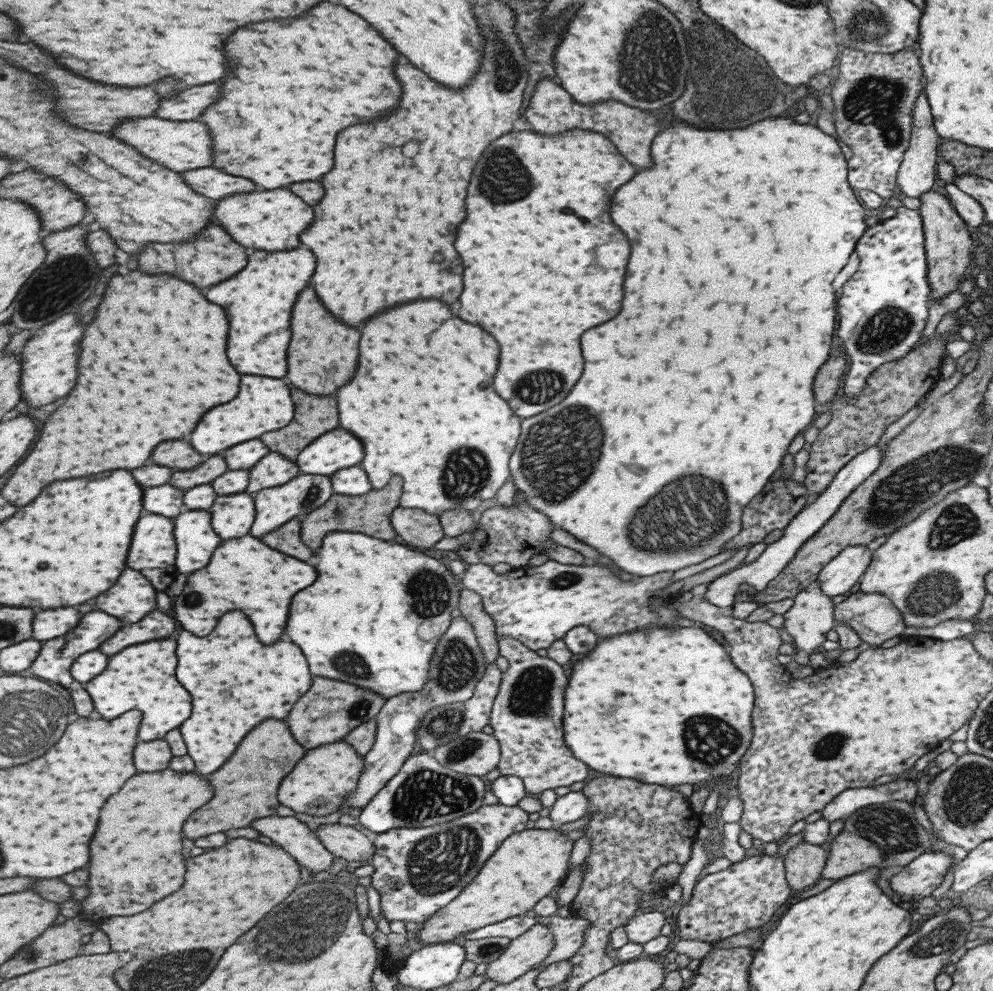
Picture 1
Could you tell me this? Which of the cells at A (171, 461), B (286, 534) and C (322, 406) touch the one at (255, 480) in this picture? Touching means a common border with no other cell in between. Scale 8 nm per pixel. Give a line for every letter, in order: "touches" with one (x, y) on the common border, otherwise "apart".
A: apart
B: apart
C: touches (283, 456)

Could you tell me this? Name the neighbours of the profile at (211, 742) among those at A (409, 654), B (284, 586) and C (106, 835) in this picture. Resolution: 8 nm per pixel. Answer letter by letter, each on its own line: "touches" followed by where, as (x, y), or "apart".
A: touches (302, 655)
B: touches (248, 621)
C: touches (200, 774)

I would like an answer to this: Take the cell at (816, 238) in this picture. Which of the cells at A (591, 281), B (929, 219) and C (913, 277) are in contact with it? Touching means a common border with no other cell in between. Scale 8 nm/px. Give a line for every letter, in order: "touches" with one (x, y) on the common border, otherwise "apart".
A: touches (619, 303)
B: apart
C: touches (858, 237)

